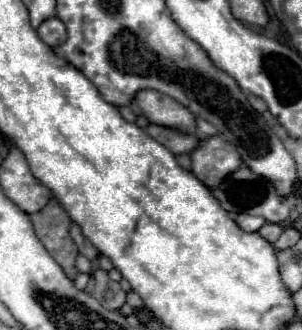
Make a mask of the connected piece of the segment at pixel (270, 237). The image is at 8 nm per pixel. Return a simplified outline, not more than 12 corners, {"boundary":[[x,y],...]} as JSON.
{"boundary":[[265,223],[259,235],[269,243],[275,243],[283,227],[275,223]]}

